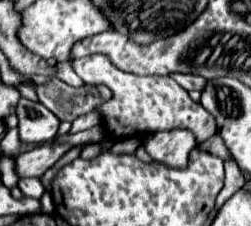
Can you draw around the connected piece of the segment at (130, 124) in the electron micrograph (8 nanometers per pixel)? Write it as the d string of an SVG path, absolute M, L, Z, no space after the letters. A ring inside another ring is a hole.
M90 55L72 61L74 71L84 79L86 85L108 85L114 93L114 97L98 107L98 111L104 117L106 133L120 141L138 133L156 133L156 131L168 131L168 129L188 129L196 135L196 141L202 143L210 139L216 133L216 121L214 117L200 105L194 103L186 89L182 89L176 81L170 77L156 77L156 75L132 75L124 73L120 69L114 69L110 61L106 61L104 55Z

